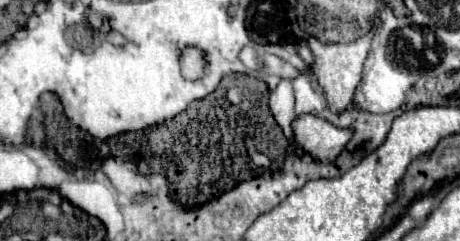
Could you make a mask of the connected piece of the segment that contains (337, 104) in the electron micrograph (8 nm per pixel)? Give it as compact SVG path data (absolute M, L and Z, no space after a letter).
M370 30L364 38L358 38L356 42L346 42L346 44L336 44L336 42L324 44L318 38L308 38L308 46L314 54L314 64L312 64L310 70L316 74L320 86L324 88L328 108L334 114L344 112L354 100L354 92L356 92L356 88L360 84L360 78L362 78L362 68L364 68L364 60L368 56L368 50L370 50L372 36L374 36L374 32Z

